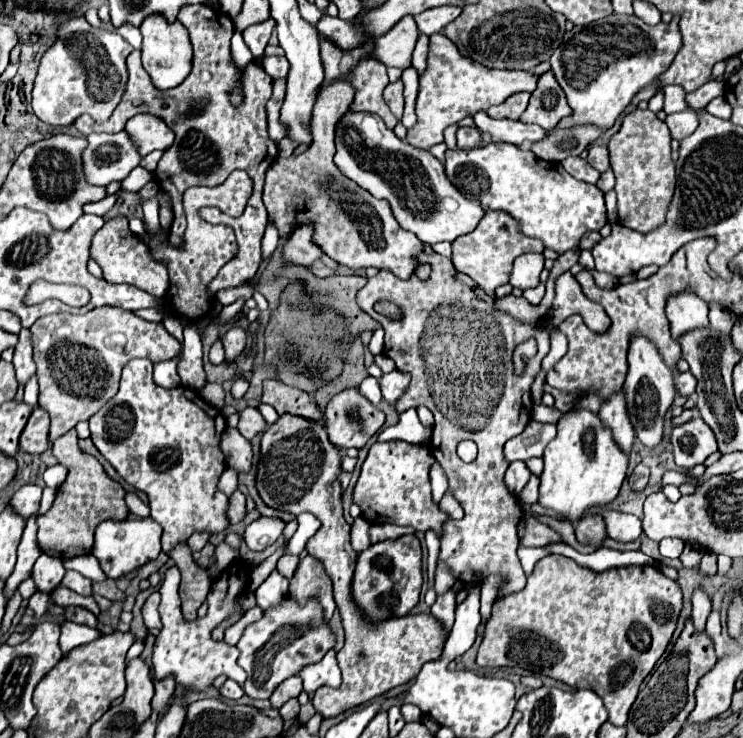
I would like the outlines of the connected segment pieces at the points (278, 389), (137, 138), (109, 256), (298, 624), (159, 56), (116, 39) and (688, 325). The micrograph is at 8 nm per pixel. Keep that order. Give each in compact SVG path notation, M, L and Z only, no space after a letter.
M280 380L264 382L262 404L270 404L280 416L294 414L294 416L302 416L312 422L318 422L322 418L322 412L318 410L318 406L314 402L310 402L310 396L306 392L286 386Z
M138 114L126 124L126 132L138 154L146 156L152 150L166 150L174 142L174 134L168 130L164 120L148 114Z
M126 216L110 218L94 234L90 254L98 262L98 266L102 268L102 276L104 276L106 282L131 284L158 298L163 298L166 295L168 291L168 272L164 270L164 266L160 266L160 262L152 262L150 254L148 254L148 246L138 236L134 236L130 232Z
M286 596L280 604L264 610L264 616L256 622L252 622L250 626L246 626L242 638L238 640L236 648L240 652L238 656L238 662L240 666L246 670L248 678L244 682L244 692L246 696L250 698L270 698L270 694L290 676L298 676L300 670L304 666L310 666L310 664L316 664L324 658L324 654L328 650L332 650L336 644L336 636L334 632L330 630L328 622L324 620L324 608L320 606L320 602L316 602L316 598L308 598L308 602L304 606L300 606L300 602L292 600L290 596Z
M152 16L152 18L144 20L144 26L140 26L140 32L144 36L142 66L148 72L154 88L170 90L170 88L176 88L178 84L182 84L192 70L192 44L188 38L188 30L184 30L184 26L180 26L178 20L172 26L168 26L168 22L164 22L164 18Z
M70 18L56 30L56 42L42 54L32 90L34 114L50 126L70 126L82 114L106 122L128 82L126 58L132 46L116 32L94 28L84 18Z
M684 290L666 300L666 316L672 336L678 338L688 330L708 326L708 304L702 298L696 298L692 290Z

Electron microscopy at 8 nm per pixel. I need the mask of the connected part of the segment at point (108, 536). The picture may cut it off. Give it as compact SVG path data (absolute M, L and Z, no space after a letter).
M134 518L134 520L104 520L94 532L94 546L92 554L98 558L102 572L118 580L120 576L126 576L134 572L136 568L144 566L150 560L156 560L160 554L160 536L162 528L152 518Z

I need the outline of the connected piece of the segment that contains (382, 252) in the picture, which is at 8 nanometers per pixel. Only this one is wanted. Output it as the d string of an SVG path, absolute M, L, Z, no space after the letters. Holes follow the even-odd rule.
M320 38L320 50L326 78L324 88L318 94L312 110L312 146L298 156L278 158L268 168L264 184L264 204L268 208L268 222L278 228L282 240L286 240L298 226L312 224L312 242L338 264L348 268L384 268L406 280L414 270L412 256L422 252L422 242L414 234L400 230L396 218L392 218L388 202L376 200L372 198L372 194L366 194L364 188L356 186L350 178L340 174L340 170L332 162L336 124L352 104L352 86L338 78L354 70L354 66L360 62L360 54L364 54L364 50L372 50L372 42L364 48L342 52L328 40ZM324 176L328 178L326 188L318 188Z

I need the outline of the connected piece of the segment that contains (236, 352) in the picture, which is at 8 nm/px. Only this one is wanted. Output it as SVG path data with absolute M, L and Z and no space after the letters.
M234 326L228 332L220 334L220 342L224 346L224 354L226 354L228 364L232 364L242 354L242 350L246 348L246 340L248 340L246 330L238 328L238 326Z

